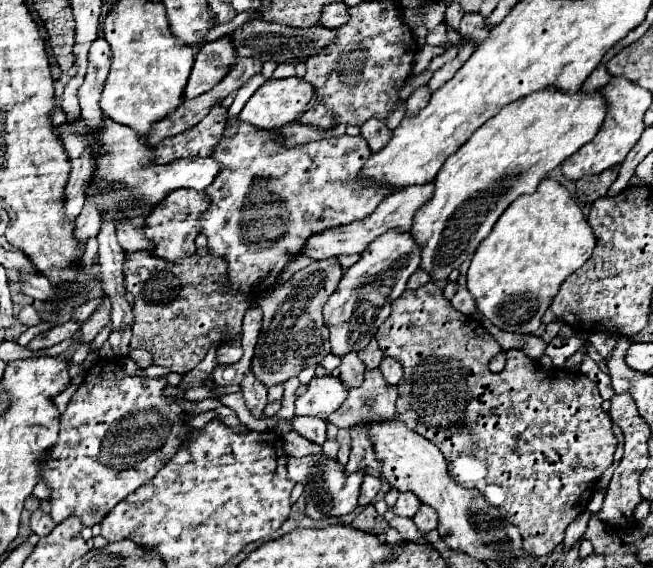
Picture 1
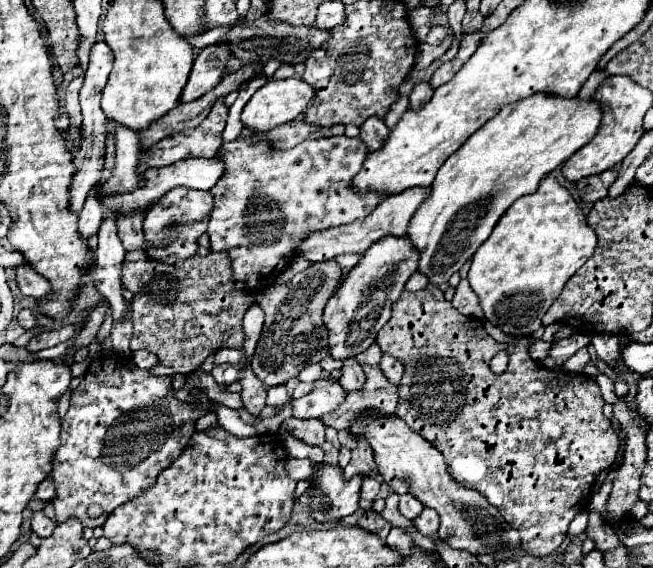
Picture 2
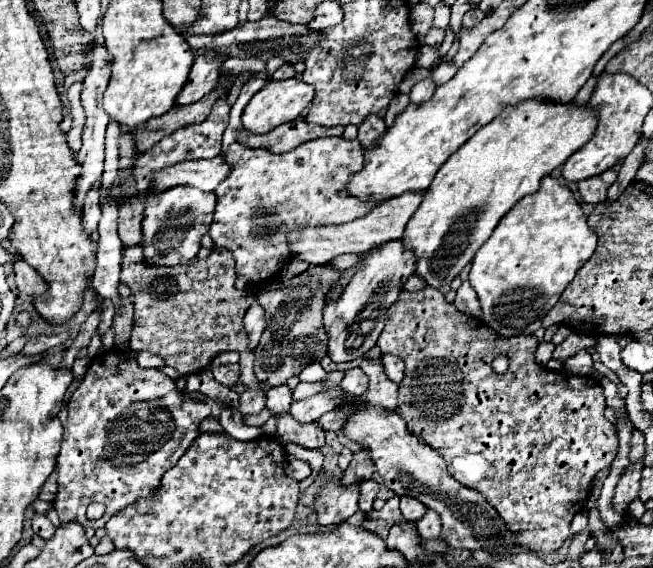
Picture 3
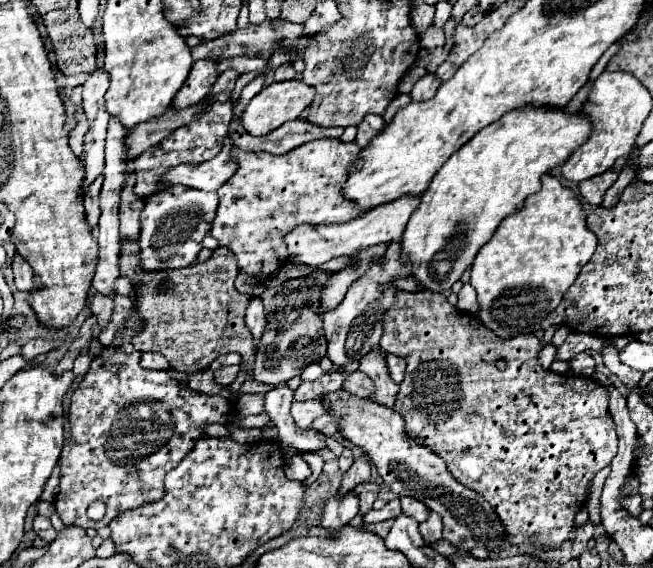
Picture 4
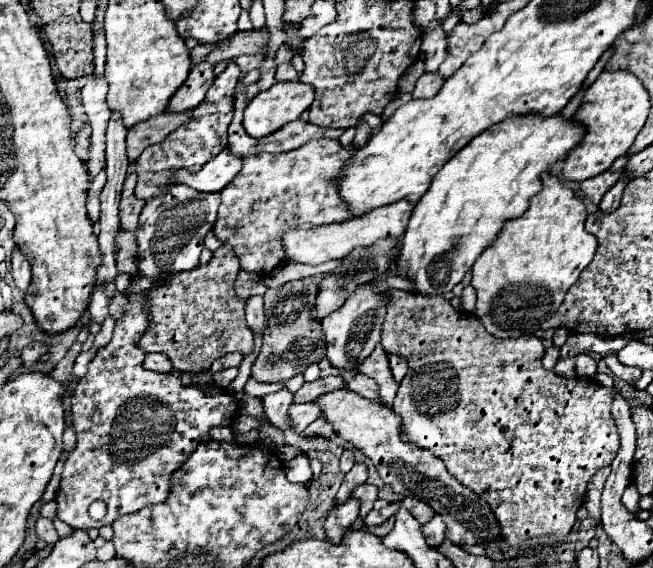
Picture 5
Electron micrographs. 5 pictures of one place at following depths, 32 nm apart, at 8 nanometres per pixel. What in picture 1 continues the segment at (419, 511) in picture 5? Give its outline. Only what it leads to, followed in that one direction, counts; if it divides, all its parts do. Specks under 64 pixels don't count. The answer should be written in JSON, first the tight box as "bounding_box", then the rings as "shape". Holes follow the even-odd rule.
{"bounding_box":[392,492,420,518],"shape":[[[402,492],[396,500],[396,504],[392,506],[392,512],[398,516],[412,518],[418,508],[420,508],[420,500],[416,500],[416,496],[412,496],[412,492]]]}

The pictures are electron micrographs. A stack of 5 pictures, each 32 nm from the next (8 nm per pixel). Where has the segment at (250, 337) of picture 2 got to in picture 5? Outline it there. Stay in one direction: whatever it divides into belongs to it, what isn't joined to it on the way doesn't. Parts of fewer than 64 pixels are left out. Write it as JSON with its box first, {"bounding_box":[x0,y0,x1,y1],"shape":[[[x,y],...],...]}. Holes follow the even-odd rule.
{"bounding_box":[246,296,264,334],"shape":[[[262,296],[248,298],[246,304],[246,324],[254,334],[262,334],[264,330],[264,310],[262,310]]]}

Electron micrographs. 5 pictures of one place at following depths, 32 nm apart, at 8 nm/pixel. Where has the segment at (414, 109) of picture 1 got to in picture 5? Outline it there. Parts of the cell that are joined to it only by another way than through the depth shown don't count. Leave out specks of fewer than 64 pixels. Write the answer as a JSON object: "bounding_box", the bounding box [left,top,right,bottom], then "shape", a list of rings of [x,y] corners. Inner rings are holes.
{"bounding_box":[412,72,444,100],"shape":[[[426,72],[418,82],[416,82],[416,88],[412,92],[412,98],[418,100],[418,98],[432,98],[436,96],[436,92],[440,90],[440,86],[444,84],[444,80],[440,78],[440,74],[430,74]]]}

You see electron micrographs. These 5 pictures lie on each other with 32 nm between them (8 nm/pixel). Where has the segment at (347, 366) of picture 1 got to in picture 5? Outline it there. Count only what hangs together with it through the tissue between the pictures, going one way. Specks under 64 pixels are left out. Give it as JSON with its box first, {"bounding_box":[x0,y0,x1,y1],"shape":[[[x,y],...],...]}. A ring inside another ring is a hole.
{"bounding_box":[346,372,378,400],"shape":[[[360,372],[354,374],[352,380],[346,382],[346,386],[348,386],[348,390],[352,390],[352,392],[356,392],[356,394],[368,398],[368,400],[376,400],[378,398],[378,394],[376,394],[376,382],[372,378],[360,374]]]}

